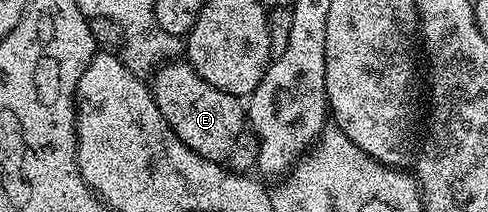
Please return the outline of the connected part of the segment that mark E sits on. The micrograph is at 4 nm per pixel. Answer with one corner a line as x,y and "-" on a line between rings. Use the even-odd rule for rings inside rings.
185,59
166,61
152,77
153,98
171,131
175,131
191,151
203,155
203,159
228,162
236,139
247,129
247,113
242,102
227,91
219,91
219,87
211,87

